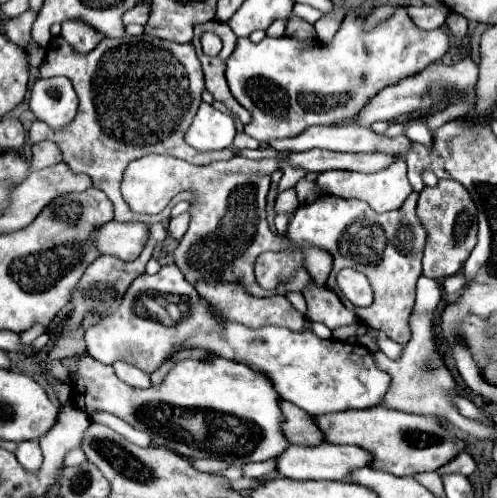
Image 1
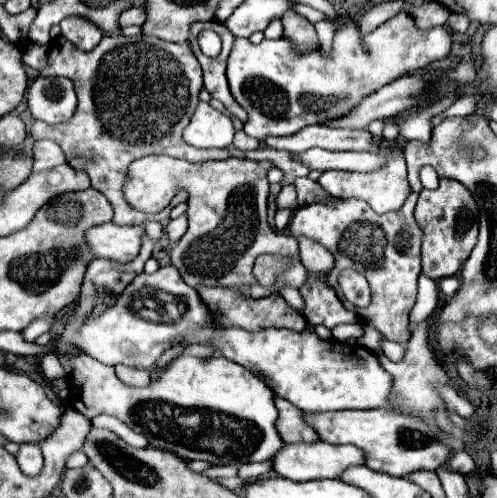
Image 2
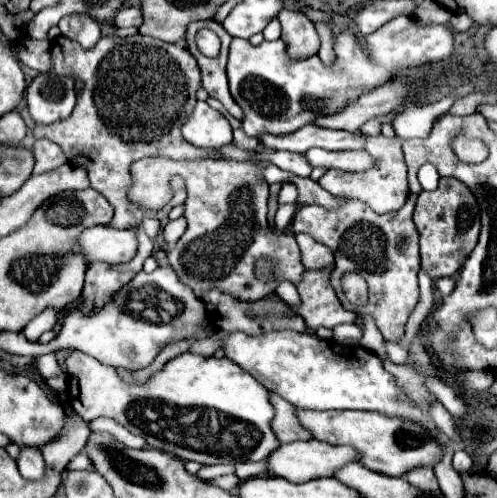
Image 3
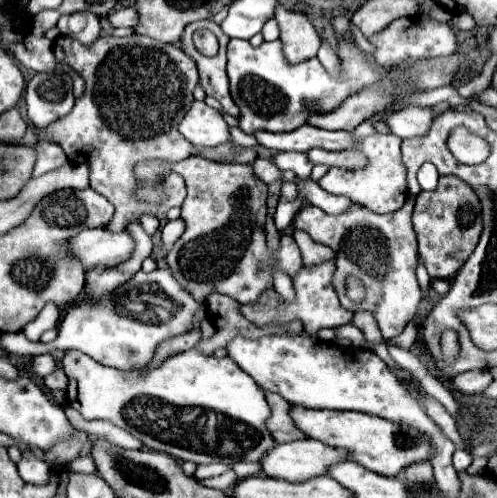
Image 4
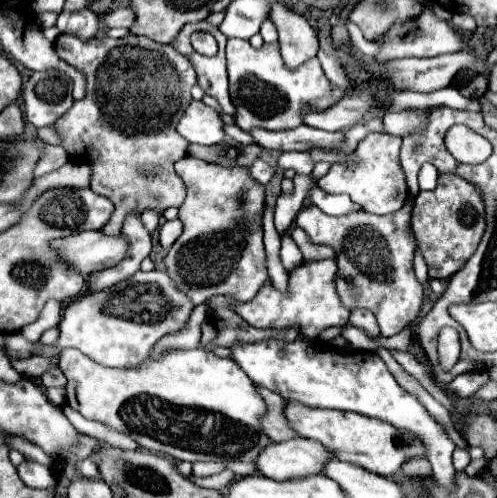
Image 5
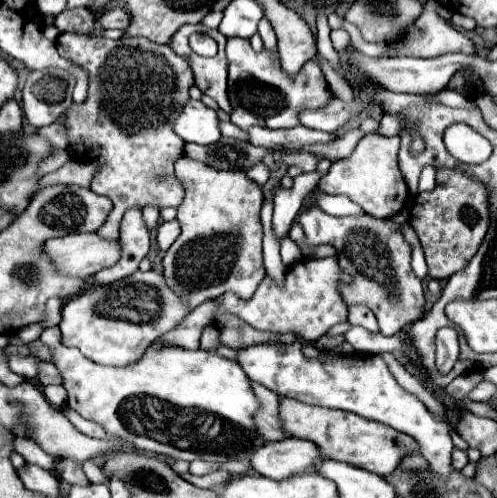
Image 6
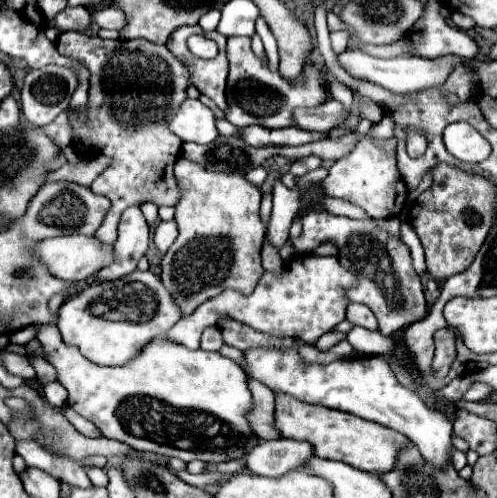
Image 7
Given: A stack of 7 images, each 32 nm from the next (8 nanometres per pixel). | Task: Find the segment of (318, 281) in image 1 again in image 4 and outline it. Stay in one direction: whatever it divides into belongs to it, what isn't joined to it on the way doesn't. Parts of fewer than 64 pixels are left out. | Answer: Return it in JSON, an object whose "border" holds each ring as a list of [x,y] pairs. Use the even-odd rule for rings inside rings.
{"border":[[[294,230],[294,240],[302,252],[302,260],[304,260],[304,266],[316,266],[316,264],[322,264],[322,262],[328,262],[328,260],[334,260],[334,252],[332,248],[322,244],[316,244],[306,232],[296,232]]]}

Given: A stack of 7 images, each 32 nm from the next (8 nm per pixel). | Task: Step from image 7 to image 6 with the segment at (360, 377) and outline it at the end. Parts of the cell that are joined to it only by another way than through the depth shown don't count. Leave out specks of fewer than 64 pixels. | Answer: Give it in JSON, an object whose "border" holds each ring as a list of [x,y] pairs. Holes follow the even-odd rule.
{"border":[[[302,342],[294,344],[256,344],[238,350],[238,364],[244,368],[250,380],[264,384],[272,392],[294,398],[304,404],[336,408],[354,412],[358,416],[384,422],[400,432],[410,434],[420,444],[422,456],[430,462],[432,472],[440,478],[452,474],[452,438],[450,424],[436,418],[426,410],[426,406],[410,392],[406,392],[390,374],[386,362],[378,354],[344,354],[320,360],[308,360],[302,354]]]}

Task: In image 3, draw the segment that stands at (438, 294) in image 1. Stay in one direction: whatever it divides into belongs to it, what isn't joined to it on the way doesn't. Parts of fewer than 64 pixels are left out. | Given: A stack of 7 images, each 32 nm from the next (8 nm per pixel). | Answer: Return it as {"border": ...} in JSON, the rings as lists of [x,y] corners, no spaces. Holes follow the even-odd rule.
{"border":[[[420,272],[418,278],[420,278],[420,300],[410,316],[410,326],[406,328],[406,334],[402,338],[402,346],[408,346],[412,342],[412,338],[418,332],[418,326],[430,316],[430,312],[434,308],[434,290],[436,290],[434,280],[428,278],[428,274],[424,274],[424,272]]]}

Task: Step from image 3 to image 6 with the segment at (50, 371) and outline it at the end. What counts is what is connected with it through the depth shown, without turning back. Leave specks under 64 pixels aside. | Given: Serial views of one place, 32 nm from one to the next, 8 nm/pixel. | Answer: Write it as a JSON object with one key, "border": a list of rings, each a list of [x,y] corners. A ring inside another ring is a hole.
{"border":[[[16,354],[16,356],[8,356],[8,364],[10,364],[10,370],[20,374],[22,378],[36,378],[40,358],[36,358],[36,356],[18,356]]]}

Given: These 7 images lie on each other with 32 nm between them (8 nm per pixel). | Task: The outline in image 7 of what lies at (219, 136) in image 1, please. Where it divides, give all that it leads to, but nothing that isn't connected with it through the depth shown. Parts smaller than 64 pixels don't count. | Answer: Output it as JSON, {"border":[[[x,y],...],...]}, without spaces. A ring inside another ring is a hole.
{"border":[[[190,98],[178,108],[174,120],[170,122],[170,130],[184,142],[210,144],[218,138],[214,112],[200,100]]]}

